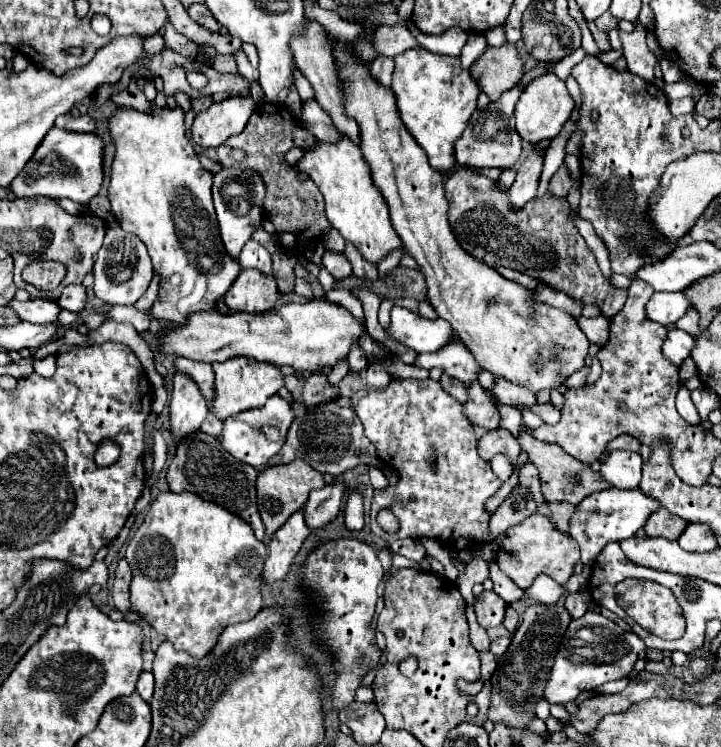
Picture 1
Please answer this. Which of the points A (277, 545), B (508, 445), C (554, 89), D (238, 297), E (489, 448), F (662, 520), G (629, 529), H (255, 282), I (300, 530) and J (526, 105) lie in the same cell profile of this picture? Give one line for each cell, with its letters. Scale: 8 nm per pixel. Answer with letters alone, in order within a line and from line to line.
A I
B E
C J
D H
F
G

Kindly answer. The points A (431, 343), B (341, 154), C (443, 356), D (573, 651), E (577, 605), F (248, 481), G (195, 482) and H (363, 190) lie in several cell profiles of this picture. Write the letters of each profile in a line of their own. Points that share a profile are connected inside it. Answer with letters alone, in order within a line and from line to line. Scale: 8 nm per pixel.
A
B H
C
D
E
F G

